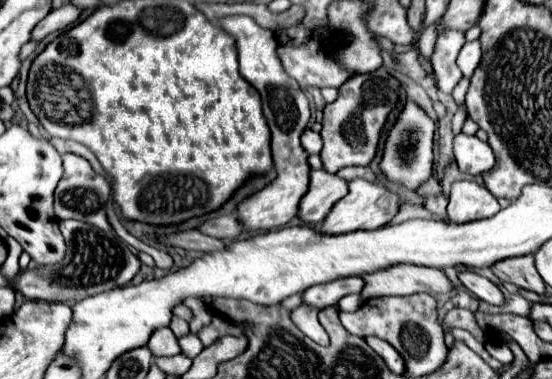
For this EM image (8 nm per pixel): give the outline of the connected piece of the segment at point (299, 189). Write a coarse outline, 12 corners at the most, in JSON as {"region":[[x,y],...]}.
{"region":[[227,16],[239,72],[257,88],[277,178],[237,206],[245,228],[297,216],[309,186],[301,134],[305,92],[277,40],[249,16]]}

